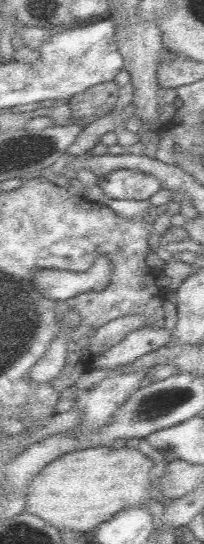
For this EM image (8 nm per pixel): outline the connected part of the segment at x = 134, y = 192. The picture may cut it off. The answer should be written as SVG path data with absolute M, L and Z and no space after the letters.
M119 169L98 178L98 185L108 199L149 200L161 189L161 183L153 175L131 169Z

